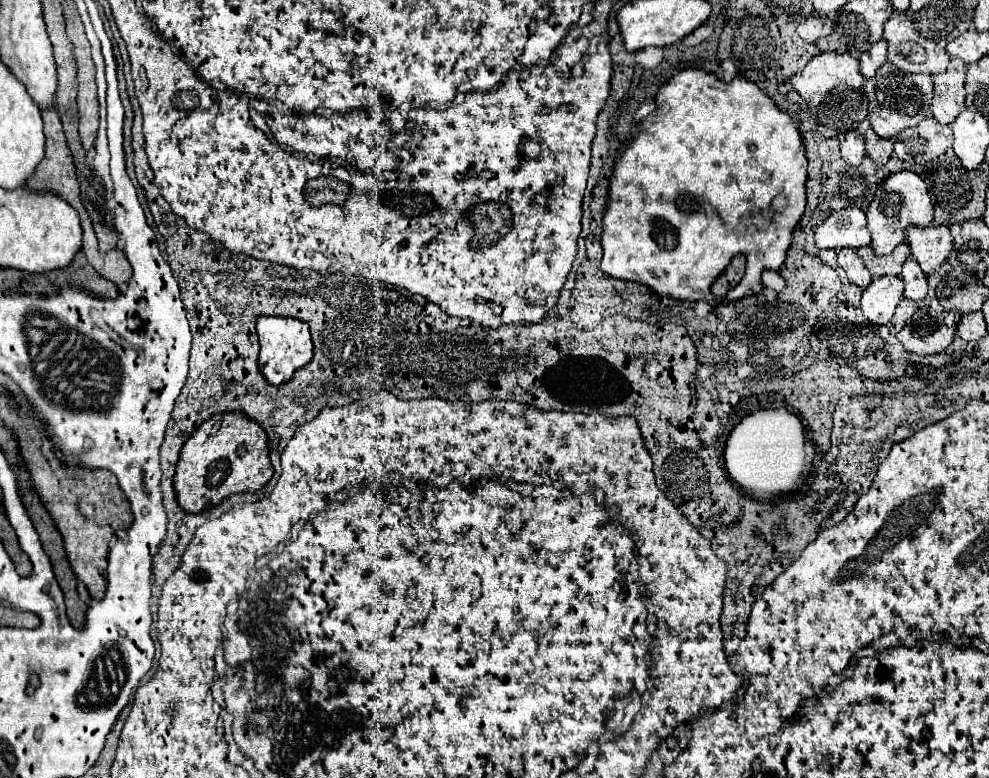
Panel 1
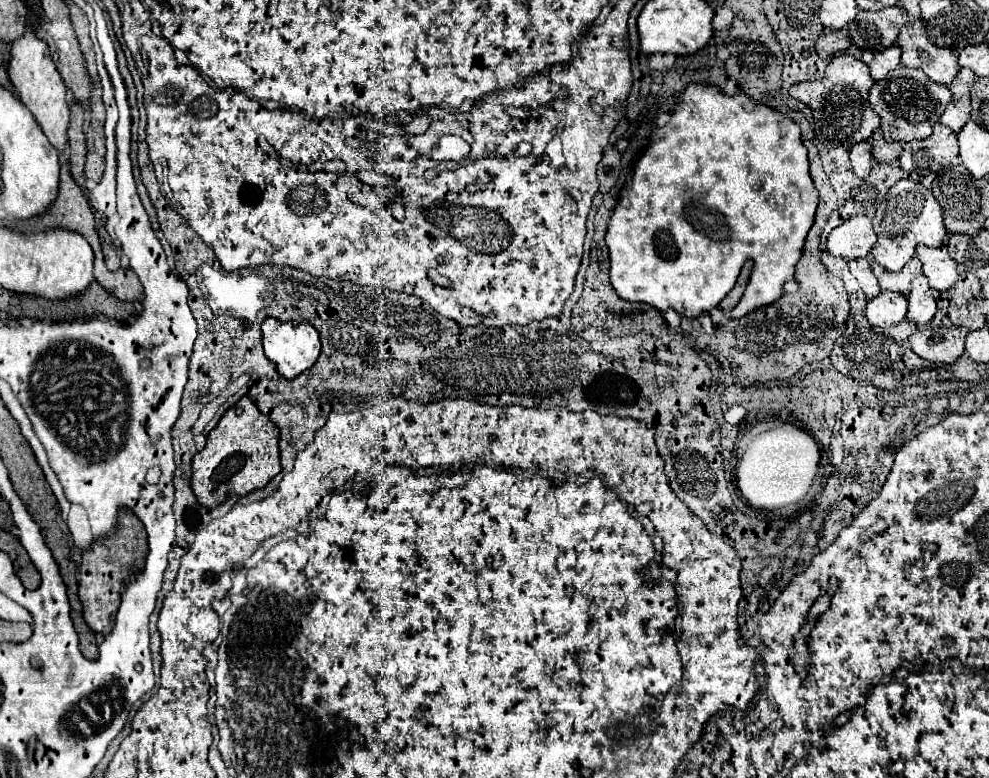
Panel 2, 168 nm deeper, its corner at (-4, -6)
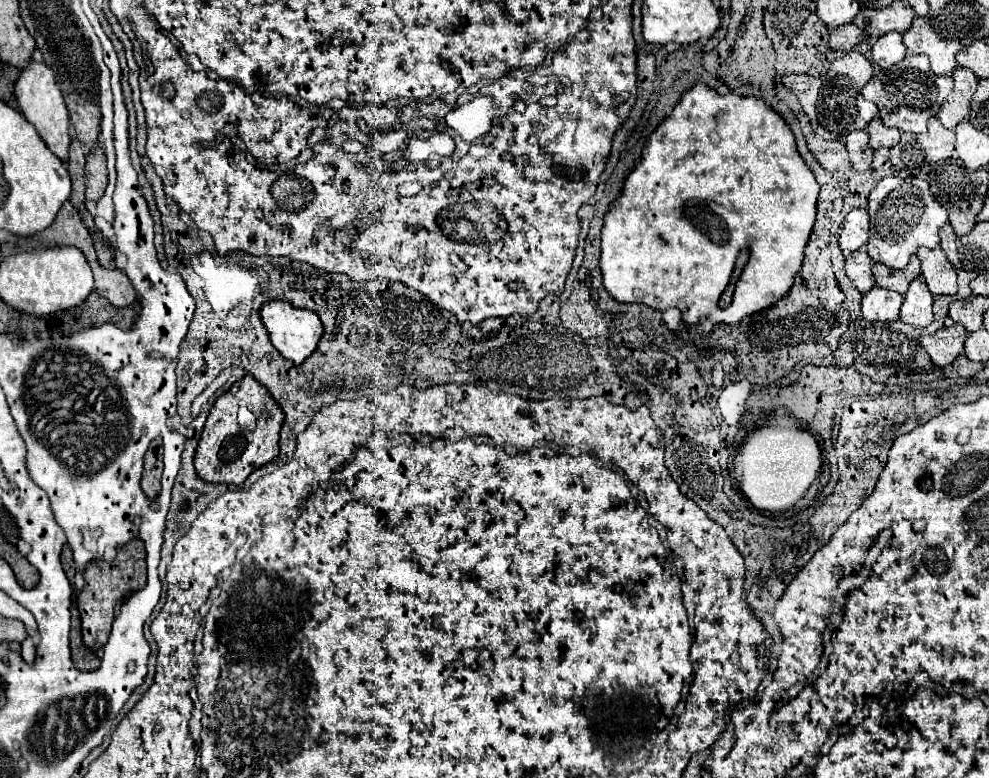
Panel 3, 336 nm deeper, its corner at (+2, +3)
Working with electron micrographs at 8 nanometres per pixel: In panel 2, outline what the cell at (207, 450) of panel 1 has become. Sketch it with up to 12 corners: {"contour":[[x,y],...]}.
{"contour":[[245,395],[193,457],[203,507],[265,487],[279,429]]}

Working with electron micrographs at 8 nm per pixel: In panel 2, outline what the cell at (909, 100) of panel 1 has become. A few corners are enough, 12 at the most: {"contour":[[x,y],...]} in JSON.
{"contour":[[899,65],[869,103],[885,139],[927,139],[947,85]]}

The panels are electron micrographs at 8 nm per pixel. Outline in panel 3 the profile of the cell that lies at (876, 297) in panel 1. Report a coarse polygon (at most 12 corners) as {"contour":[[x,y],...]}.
{"contour":[[873,286],[861,312],[869,322],[899,318],[903,296]]}

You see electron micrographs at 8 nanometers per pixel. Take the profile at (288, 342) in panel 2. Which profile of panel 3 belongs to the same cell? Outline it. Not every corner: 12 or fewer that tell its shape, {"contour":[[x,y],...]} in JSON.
{"contour":[[283,300],[259,314],[271,344],[301,364],[323,334],[315,312]]}

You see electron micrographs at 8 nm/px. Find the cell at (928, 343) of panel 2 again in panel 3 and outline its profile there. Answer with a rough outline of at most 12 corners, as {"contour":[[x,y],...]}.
{"contour":[[961,324],[921,336],[935,366],[951,364],[963,350]]}

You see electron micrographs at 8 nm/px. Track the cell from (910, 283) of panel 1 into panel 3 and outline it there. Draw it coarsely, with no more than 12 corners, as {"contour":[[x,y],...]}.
{"contour":[[923,278],[903,296],[901,320],[925,328],[933,320],[933,296]]}

